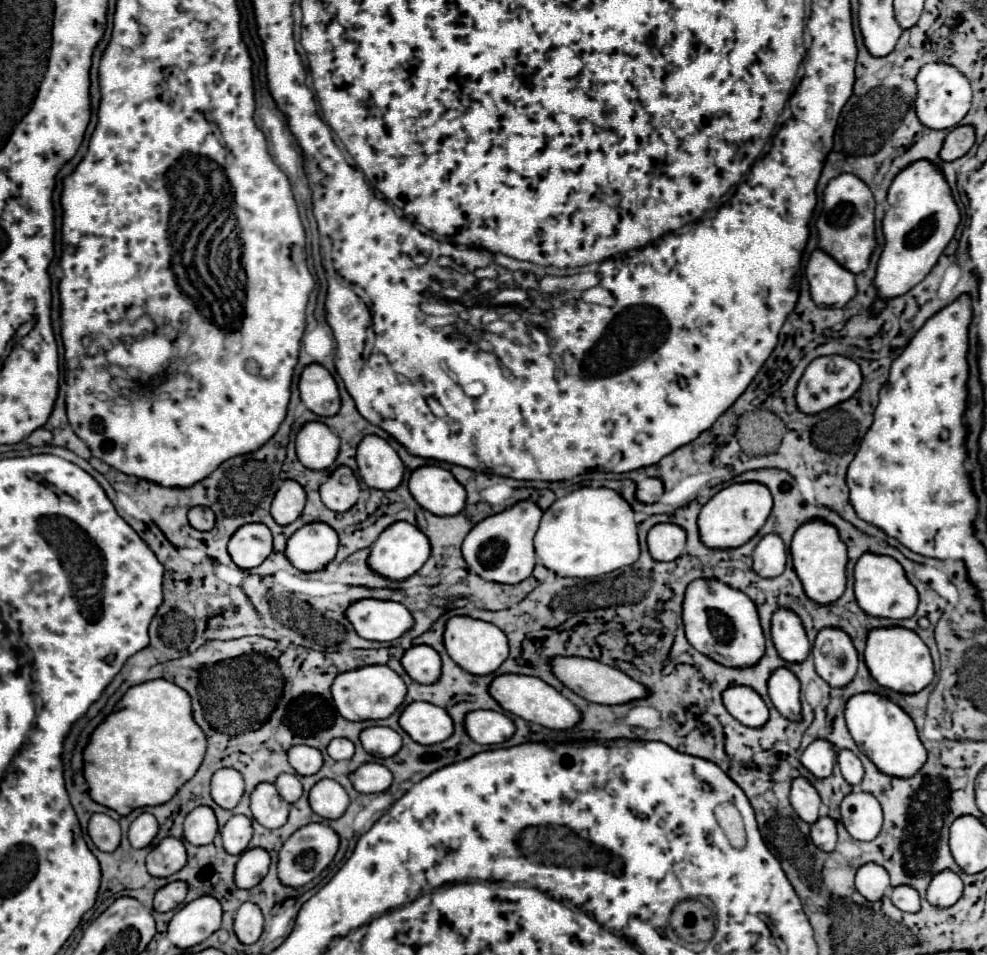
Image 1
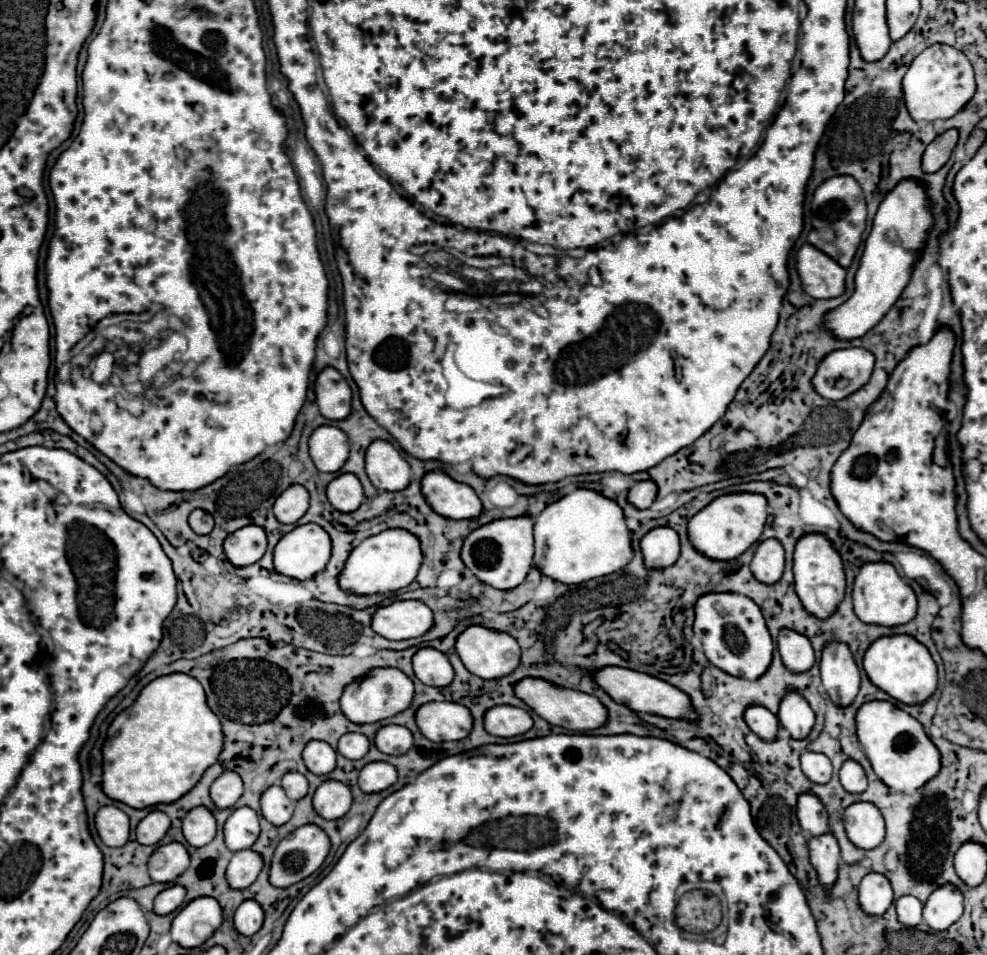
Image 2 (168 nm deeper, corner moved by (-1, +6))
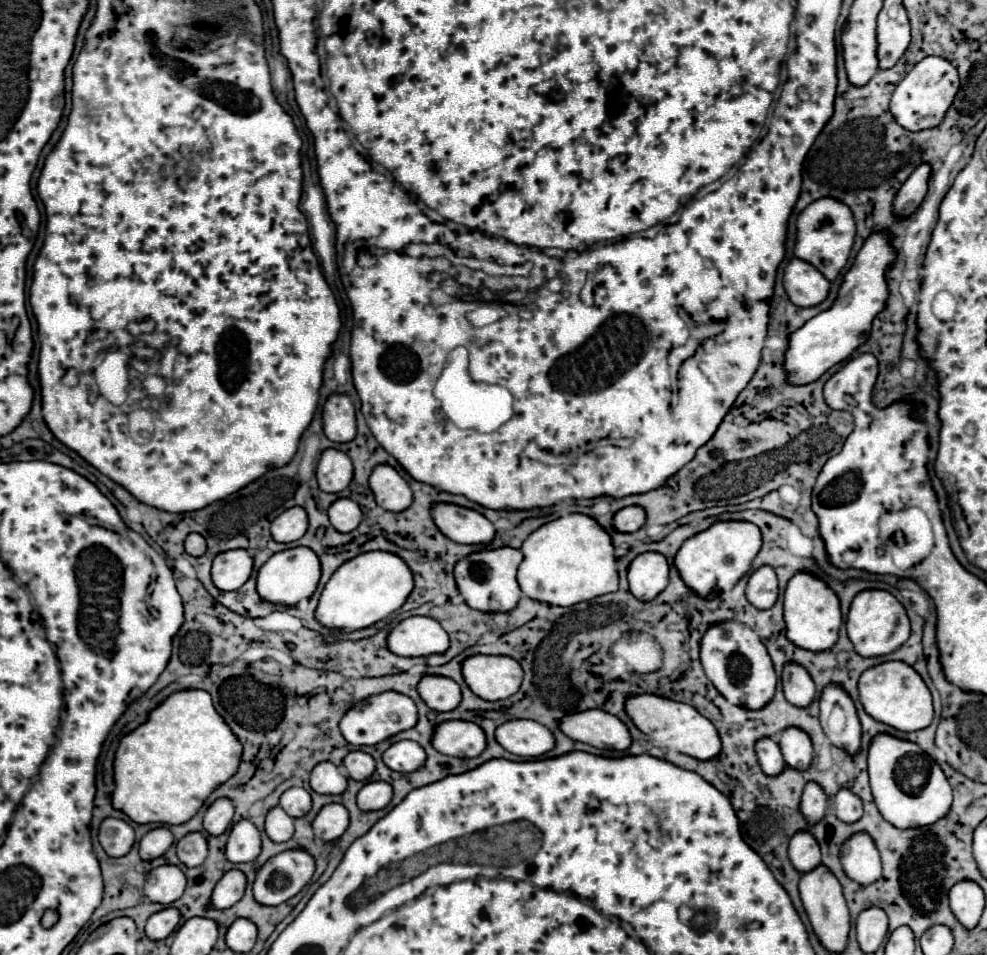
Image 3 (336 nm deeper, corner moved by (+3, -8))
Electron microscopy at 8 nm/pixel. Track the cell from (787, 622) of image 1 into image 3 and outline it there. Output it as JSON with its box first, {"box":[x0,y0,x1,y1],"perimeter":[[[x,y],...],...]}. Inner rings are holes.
{"box":[782,662,816,706],"perimeter":[[[786,662],[782,670],[782,688],[784,696],[790,704],[796,706],[808,706],[816,694],[814,682],[808,676],[806,668],[796,662]]]}

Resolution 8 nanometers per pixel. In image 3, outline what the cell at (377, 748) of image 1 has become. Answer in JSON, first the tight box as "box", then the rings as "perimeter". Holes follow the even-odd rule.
{"box":[382,740,426,772],"perimeter":[[[400,740],[382,754],[382,760],[394,772],[414,772],[416,768],[420,768],[426,756],[420,744],[412,740]]]}

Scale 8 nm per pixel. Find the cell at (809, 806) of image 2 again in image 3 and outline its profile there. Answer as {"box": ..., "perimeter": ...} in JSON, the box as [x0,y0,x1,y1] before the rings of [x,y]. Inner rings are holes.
{"box":[788,830,820,872],"perimeter":[[[800,830],[790,840],[788,856],[798,872],[810,872],[820,864],[820,846],[808,830]]]}

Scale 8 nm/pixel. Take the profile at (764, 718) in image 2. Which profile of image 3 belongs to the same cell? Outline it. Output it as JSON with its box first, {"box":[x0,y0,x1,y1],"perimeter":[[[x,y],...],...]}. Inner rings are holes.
{"box":[756,738,786,776],"perimeter":[[[760,738],[756,742],[756,756],[758,756],[758,762],[762,766],[762,770],[770,776],[774,774],[780,774],[786,766],[784,758],[782,758],[782,752],[780,752],[780,746],[776,740],[772,738]]]}

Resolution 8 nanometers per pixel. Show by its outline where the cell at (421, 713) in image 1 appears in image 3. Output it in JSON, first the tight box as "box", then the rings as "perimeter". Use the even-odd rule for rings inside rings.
{"box":[432,720,486,758],"perimeter":[[[464,720],[440,722],[432,732],[432,746],[440,754],[474,758],[486,748],[486,736],[480,726]]]}

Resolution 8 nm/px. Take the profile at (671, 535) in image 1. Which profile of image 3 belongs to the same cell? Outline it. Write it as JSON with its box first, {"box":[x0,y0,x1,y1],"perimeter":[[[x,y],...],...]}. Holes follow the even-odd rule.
{"box":[628,552,670,600],"perimeter":[[[644,552],[636,556],[628,568],[630,592],[640,600],[656,598],[668,584],[670,566],[660,552]]]}

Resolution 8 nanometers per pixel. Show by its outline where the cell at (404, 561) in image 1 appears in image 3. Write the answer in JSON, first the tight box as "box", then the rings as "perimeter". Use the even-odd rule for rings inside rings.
{"box":[316,552,414,630],"perimeter":[[[364,552],[344,562],[322,590],[316,618],[328,628],[360,630],[398,610],[414,588],[414,578],[404,560],[392,552]]]}

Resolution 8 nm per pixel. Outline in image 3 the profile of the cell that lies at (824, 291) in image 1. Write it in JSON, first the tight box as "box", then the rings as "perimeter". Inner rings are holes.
{"box":[784,258,830,308],"perimeter":[[[794,258],[784,270],[784,288],[796,306],[810,308],[822,304],[828,298],[830,282],[820,272],[816,272],[812,264]]]}

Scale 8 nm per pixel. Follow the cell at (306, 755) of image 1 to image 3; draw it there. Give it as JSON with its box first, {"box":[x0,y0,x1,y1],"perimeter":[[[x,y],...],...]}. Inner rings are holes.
{"box":[310,762,346,794],"perimeter":[[[320,762],[310,772],[310,786],[318,794],[340,794],[346,788],[346,776],[332,762]]]}

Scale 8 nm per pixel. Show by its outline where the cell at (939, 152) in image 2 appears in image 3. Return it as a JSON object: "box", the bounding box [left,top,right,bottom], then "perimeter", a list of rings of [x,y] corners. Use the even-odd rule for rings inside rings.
{"box":[894,164,932,216],"perimeter":[[[920,164],[910,178],[904,182],[900,192],[894,198],[894,212],[900,216],[910,216],[924,200],[928,192],[928,182],[930,182],[932,166],[930,164]]]}

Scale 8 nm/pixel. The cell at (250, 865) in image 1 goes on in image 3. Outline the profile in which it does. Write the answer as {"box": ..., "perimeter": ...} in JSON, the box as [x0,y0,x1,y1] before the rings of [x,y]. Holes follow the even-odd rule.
{"box":[212,870,246,910],"perimeter":[[[228,870],[220,882],[214,888],[212,894],[212,906],[218,910],[226,910],[230,906],[234,906],[246,890],[246,876],[240,870]]]}

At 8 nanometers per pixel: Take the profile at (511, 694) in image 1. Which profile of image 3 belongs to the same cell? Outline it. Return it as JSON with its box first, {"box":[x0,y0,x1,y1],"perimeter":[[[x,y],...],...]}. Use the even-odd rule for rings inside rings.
{"box":[558,710,630,750],"perimeter":[[[584,710],[558,720],[558,728],[570,740],[604,750],[626,750],[630,744],[628,728],[604,710]]]}

